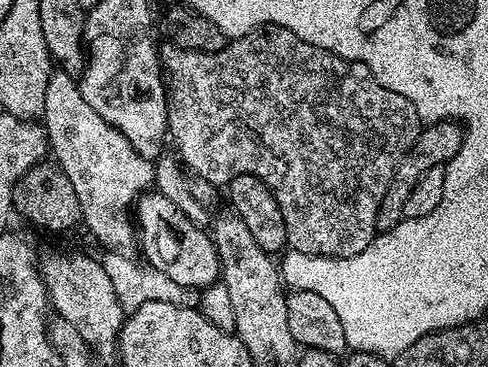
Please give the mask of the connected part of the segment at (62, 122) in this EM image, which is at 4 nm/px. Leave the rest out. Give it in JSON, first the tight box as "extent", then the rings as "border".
{"extent":[43,71,154,251],"border":[[[55,71],[47,79],[47,95],[43,95],[43,128],[46,137],[49,138],[49,147],[56,164],[60,165],[61,170],[67,175],[67,179],[71,179],[71,187],[75,187],[75,195],[79,199],[79,207],[81,208],[81,220],[84,228],[89,228],[89,233],[101,245],[113,249],[109,251],[129,251],[135,245],[135,221],[131,216],[131,210],[134,208],[135,202],[153,185],[153,166],[154,162],[148,157],[139,155],[139,151],[135,151],[135,147],[131,147],[131,143],[127,143],[127,139],[117,130],[111,123],[107,123],[107,119],[103,119],[103,115],[99,115],[92,107],[87,104],[87,99],[83,99],[80,84],[75,80],[74,74],[62,73]]]}

